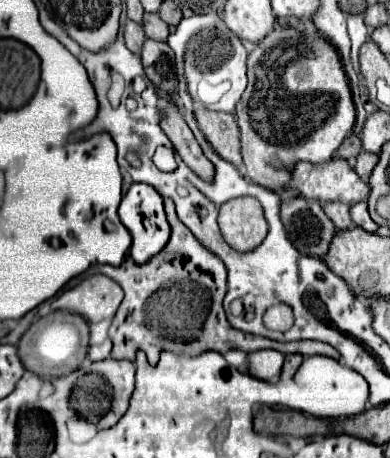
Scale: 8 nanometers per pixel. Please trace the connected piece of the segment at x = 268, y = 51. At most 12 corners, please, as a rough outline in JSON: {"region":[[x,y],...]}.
{"region":[[275,27],[237,107],[249,177],[277,191],[353,129],[339,53]]}

